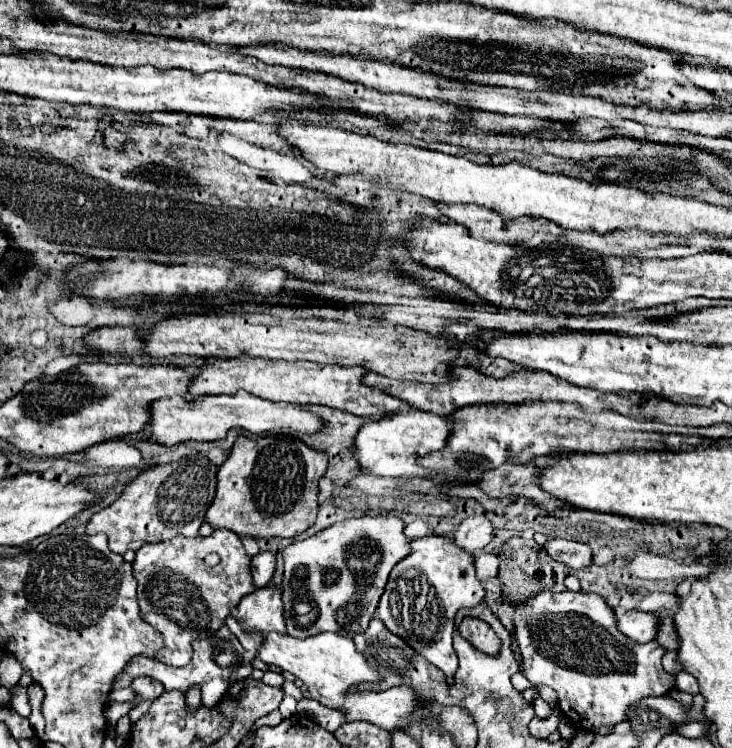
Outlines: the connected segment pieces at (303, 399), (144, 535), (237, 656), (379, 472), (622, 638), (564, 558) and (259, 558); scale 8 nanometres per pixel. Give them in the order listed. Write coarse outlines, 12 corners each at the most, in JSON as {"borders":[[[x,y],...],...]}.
{"borders":[[[211,360],[191,396],[245,390],[357,416],[403,400],[363,384],[361,366]],[[201,454],[141,472],[87,534],[115,554],[197,536],[217,468]],[[227,626],[191,644],[185,668],[135,656],[115,690],[149,676],[169,690],[201,688],[213,708],[243,662],[243,646]],[[419,410],[363,424],[361,466],[421,478],[417,458],[443,450],[451,424]],[[587,592],[515,610],[523,676],[581,730],[675,688]],[[553,538],[545,546],[557,562],[577,570],[591,564],[587,544]],[[259,552],[251,568],[257,588],[269,586],[275,554]]]}

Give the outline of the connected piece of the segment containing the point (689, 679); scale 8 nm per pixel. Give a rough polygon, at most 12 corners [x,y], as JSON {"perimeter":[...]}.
{"perimeter":[[685,670],[677,674],[677,688],[699,692],[697,680]]}

